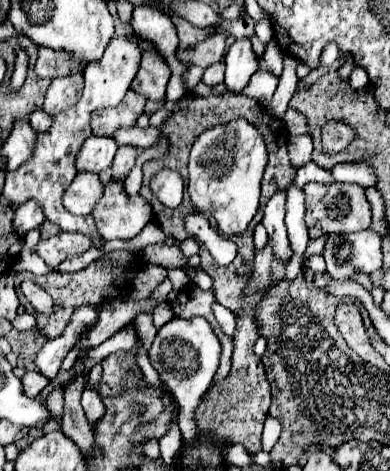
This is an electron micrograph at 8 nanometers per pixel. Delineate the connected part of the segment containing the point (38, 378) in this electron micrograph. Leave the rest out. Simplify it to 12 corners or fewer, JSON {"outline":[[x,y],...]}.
{"outline":[[38,370],[22,378],[24,392],[32,398],[46,388],[48,380]]}

